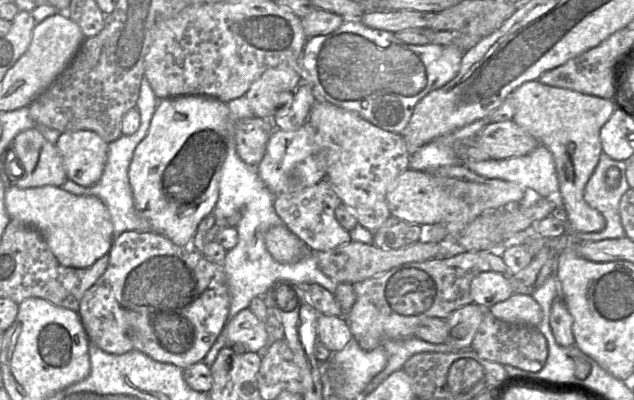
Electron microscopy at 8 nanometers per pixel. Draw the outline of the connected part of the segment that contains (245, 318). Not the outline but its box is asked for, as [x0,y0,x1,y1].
[221,308,269,353]

